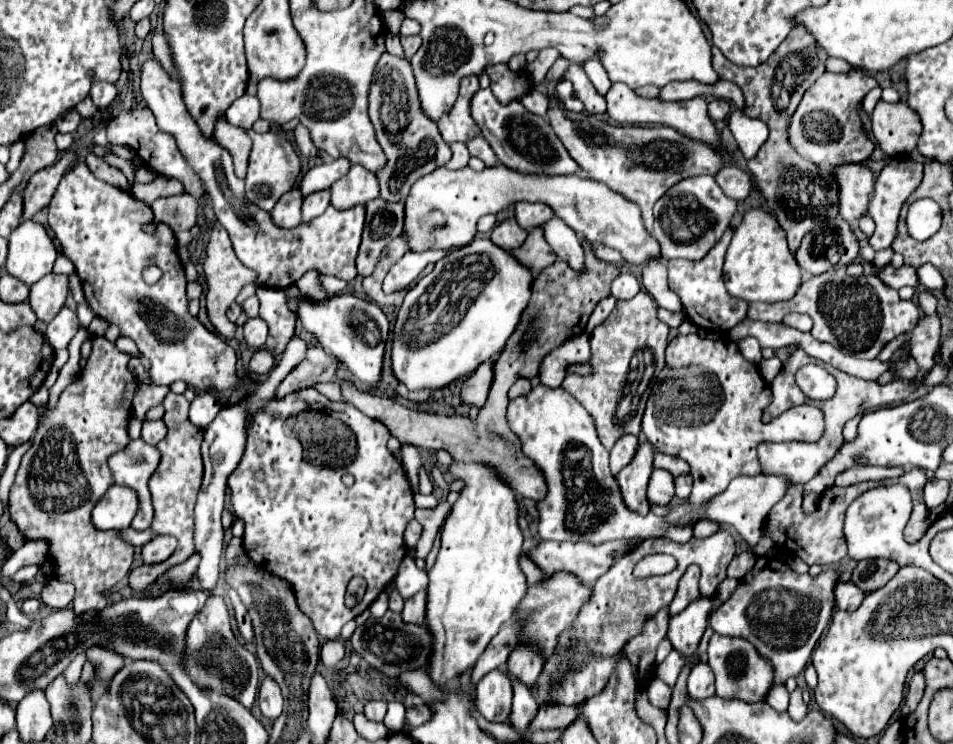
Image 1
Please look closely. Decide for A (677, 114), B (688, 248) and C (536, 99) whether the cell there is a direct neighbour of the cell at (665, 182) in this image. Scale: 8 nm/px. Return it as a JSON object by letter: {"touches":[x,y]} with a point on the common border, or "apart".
{"A":{"touches":[681,133]},"B":{"touches":[679,181]},"C":{"touches":[549,106]}}

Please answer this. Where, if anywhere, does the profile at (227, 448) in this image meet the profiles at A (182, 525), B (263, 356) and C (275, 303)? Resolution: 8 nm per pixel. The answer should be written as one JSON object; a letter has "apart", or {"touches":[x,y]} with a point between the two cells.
{"A":{"touches":[199,489]},"B":{"touches":[269,371]},"C":{"touches":[287,343]}}

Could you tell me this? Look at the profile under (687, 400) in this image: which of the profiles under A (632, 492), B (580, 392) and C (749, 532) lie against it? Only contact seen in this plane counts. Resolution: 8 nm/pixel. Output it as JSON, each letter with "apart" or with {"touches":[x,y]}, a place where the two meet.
{"A":{"touches":[649,443]},"B":{"touches":[652,388]},"C":{"touches":[723,491]}}

